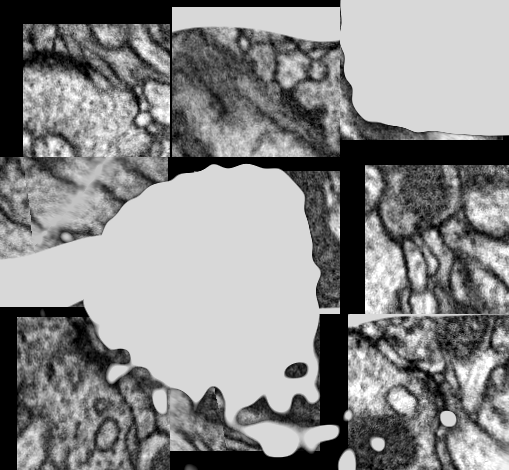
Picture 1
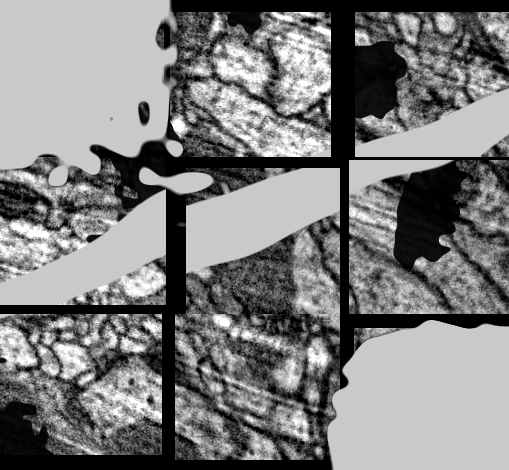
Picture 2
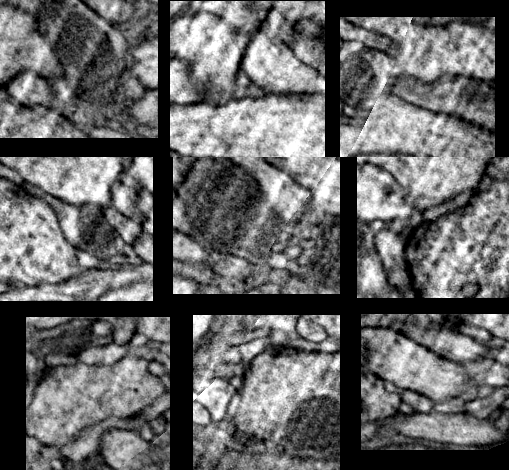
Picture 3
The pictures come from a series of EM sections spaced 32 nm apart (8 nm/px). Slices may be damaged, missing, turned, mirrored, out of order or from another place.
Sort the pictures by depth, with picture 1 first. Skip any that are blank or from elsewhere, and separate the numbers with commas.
1, 3, 2

